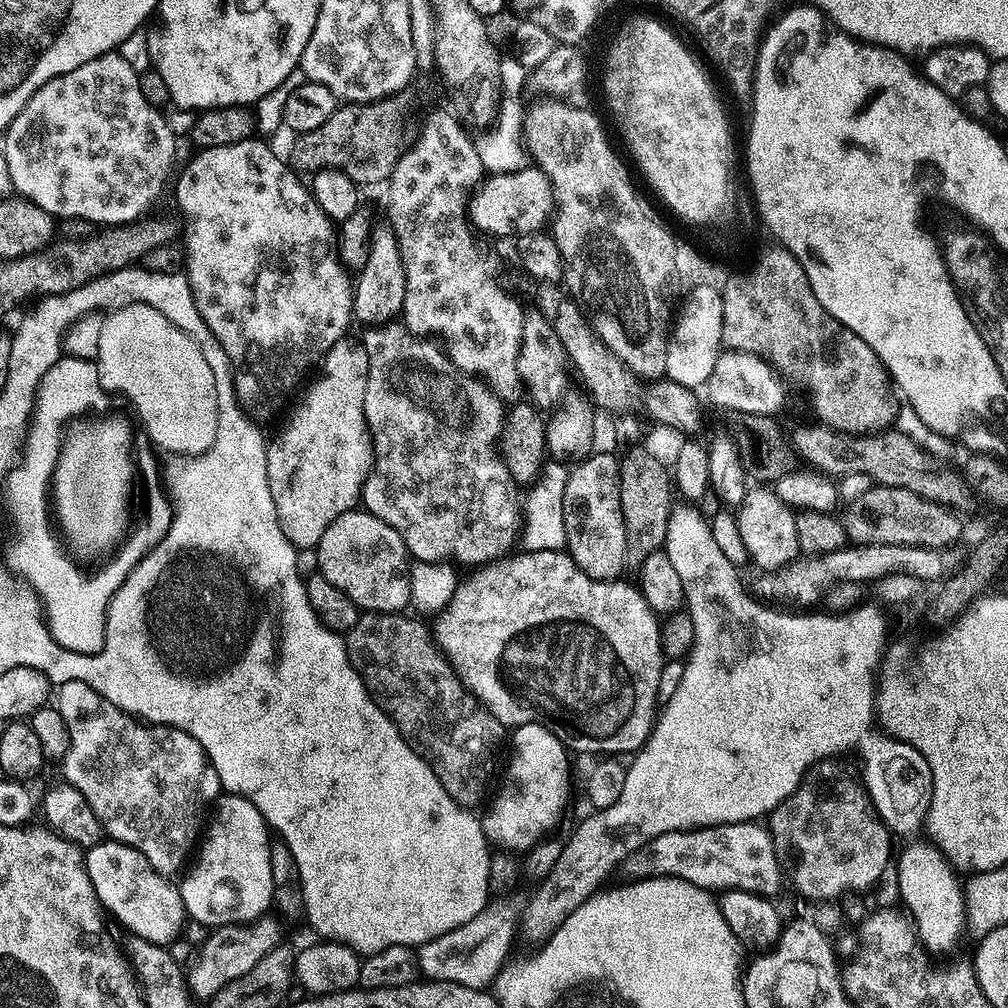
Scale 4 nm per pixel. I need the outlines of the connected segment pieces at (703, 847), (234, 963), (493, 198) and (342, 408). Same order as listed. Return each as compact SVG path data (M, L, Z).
M760 822L719 824L709 828L690 828L687 832L658 834L646 846L624 859L622 872L632 882L651 876L669 876L709 890L753 892L755 896L775 897L780 888L782 869L774 850L772 835Z
M265 914L259 920L248 924L223 924L220 928L211 929L207 935L204 945L200 950L198 948L200 961L196 960L191 965L192 972L190 968L187 973L188 989L200 1002L211 1000L222 986L234 982L234 978L242 978L242 974L249 972L261 958L266 958L266 954L270 954L270 950L277 948L285 939L279 922L272 914Z
M527 166L514 173L487 177L469 199L469 221L481 233L494 236L524 235L541 231L555 211L552 184L540 168Z
M351 338L338 341L324 357L321 370L322 377L309 388L286 428L267 443L267 482L270 483L271 498L283 534L297 549L315 548L334 519L359 505L364 484L375 464L372 436L365 420L369 355L363 343Z

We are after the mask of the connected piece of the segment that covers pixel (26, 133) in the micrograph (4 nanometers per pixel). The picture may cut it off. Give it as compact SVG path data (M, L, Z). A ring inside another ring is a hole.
M107 52L105 56L94 58L78 66L78 70L70 70L70 74L50 78L50 82L46 82L46 86L38 89L30 98L30 102L22 106L22 110L10 122L8 131L3 133L2 140L4 140L2 154L6 158L6 166L10 166L13 189L19 195L25 200L34 202L34 206L42 206L42 210L46 210L53 218L65 216L69 222L88 219L95 226L119 226L141 219L147 213L144 211L159 198L164 190L164 183L168 180L168 171L176 160L176 144L178 144L178 137L167 126L165 113L161 109L150 106L150 102L142 98L139 75L134 70L130 70L130 65L116 52Z

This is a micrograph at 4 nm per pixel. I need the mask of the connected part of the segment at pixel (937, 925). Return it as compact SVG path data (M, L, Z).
M925 845L914 849L913 852L901 854L900 869L896 872L896 884L900 887L901 898L904 899L903 907L914 919L919 939L929 949L934 948L942 952L959 938L960 931L962 933L965 931L964 889L956 869L935 847Z

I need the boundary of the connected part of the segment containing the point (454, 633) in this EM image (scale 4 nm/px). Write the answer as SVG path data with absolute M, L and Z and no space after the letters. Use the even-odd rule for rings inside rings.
M523 550L517 551L515 554L505 555L499 560L492 561L491 564L479 565L468 577L461 579L456 585L454 590L454 598L450 598L450 602L443 610L435 617L436 630L434 626L434 639L436 641L436 647L443 652L447 658L449 664L452 665L452 669L456 671L456 676L460 681L464 683L464 687L480 701L481 704L487 708L488 713L494 718L498 718L501 724L505 726L515 726L518 724L541 724L546 726L552 733L558 737L559 740L564 743L564 747L576 752L604 752L600 754L618 754L614 752L628 752L627 754L635 754L640 751L640 747L648 741L648 735L653 730L658 715L658 704L656 708L656 699L661 699L661 684L663 666L666 663L666 657L662 646L660 645L660 625L661 621L658 619L657 613L653 612L651 606L646 602L646 598L641 594L639 587L635 583L627 584L624 578L617 578L614 580L595 580L585 574L577 564L572 560L572 557L568 555L564 550L542 550L541 552L526 552Z

